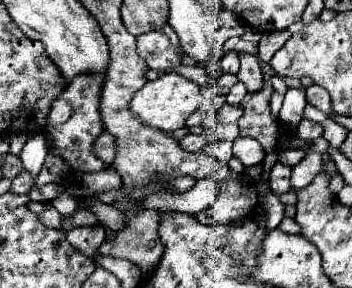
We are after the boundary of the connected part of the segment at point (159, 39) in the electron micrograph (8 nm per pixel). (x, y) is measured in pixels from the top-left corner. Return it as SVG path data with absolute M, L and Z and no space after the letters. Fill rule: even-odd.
M169 24L137 36L137 52L149 68L159 72L165 72L181 62L181 44Z

